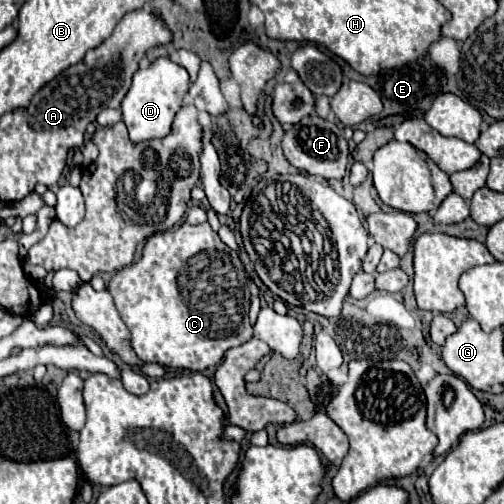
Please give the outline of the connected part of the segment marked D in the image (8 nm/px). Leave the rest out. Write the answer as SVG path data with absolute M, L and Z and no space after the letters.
M160 57L150 67L136 71L132 79L132 87L122 99L122 107L120 107L122 121L126 123L130 141L134 145L148 139L162 139L170 133L172 119L176 111L182 107L182 99L188 93L188 85L190 83L188 83L186 69L182 69L180 65L176 65L166 57Z

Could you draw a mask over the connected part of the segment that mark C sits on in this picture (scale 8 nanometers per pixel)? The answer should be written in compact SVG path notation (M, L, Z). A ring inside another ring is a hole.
M182 223L180 227L150 235L140 261L112 275L108 291L112 293L116 309L130 331L130 347L144 363L158 363L170 369L204 371L208 367L216 367L228 349L246 343L254 333L248 321L250 289L244 265L238 253L220 241L210 223Z

